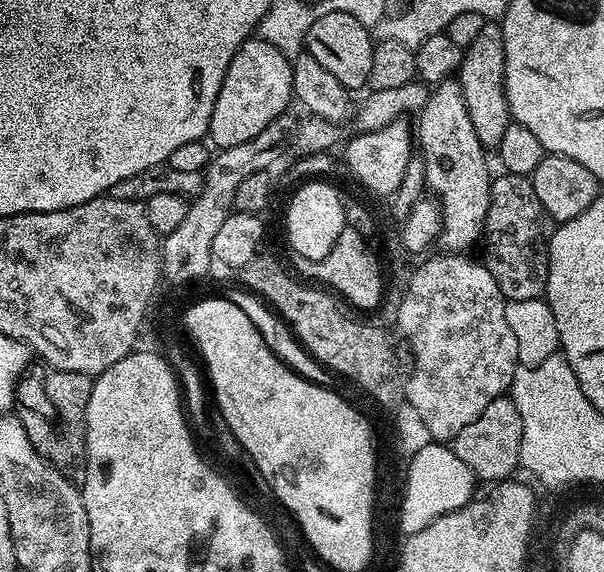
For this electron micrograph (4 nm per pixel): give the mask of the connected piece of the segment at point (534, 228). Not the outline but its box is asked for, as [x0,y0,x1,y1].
[481,173,553,301]

